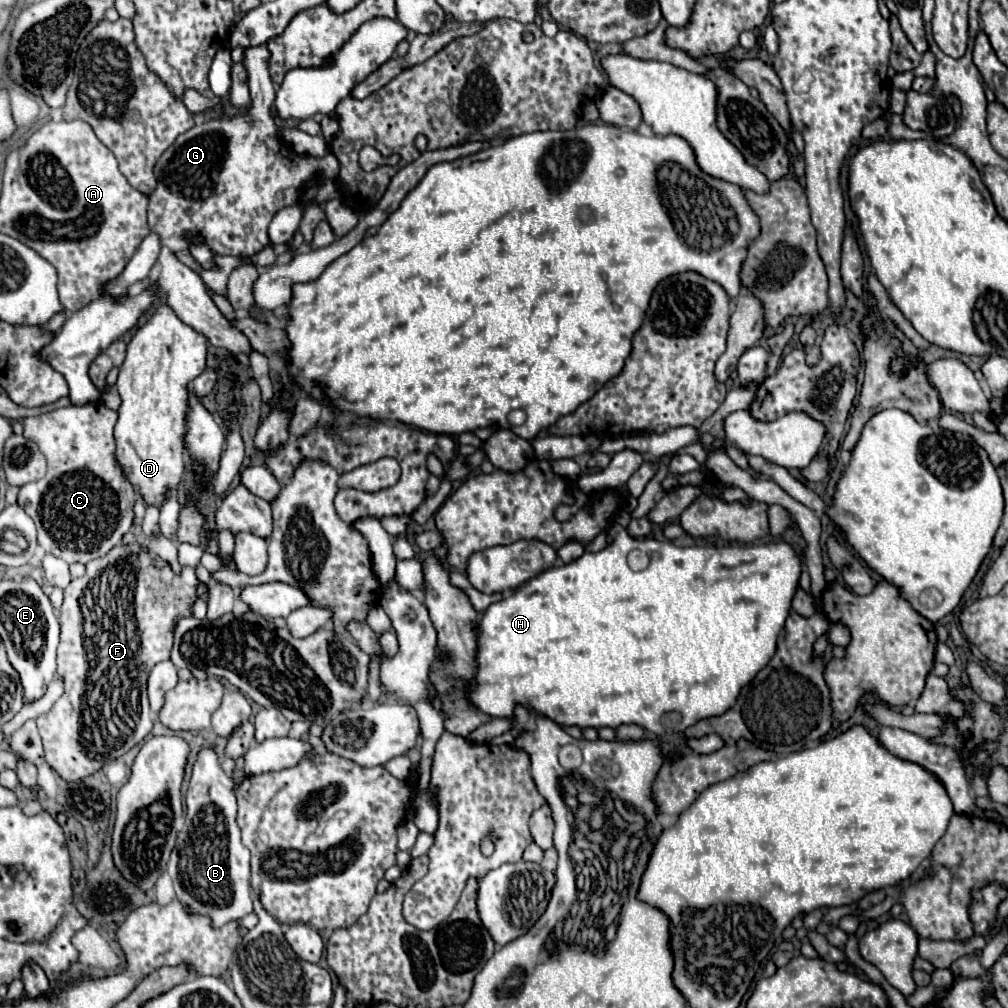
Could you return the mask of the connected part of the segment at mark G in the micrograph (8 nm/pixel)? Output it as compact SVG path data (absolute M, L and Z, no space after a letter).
M256 46L246 48L244 66L248 70L248 86L252 94L250 108L236 116L218 116L200 126L194 126L180 134L176 142L158 158L156 188L148 194L148 226L150 232L160 240L170 236L184 238L186 234L206 244L214 254L220 256L254 256L270 244L268 224L286 206L294 206L302 198L304 182L314 178L336 178L338 160L334 154L312 158L292 152L290 144L284 144L278 134L274 120L276 90L268 72L268 48Z

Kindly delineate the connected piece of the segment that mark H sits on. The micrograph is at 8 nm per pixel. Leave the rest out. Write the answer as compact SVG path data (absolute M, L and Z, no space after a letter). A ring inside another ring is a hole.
M613 523L608 531L613 533L612 544L600 552L586 552L582 558L558 566L548 568L528 580L526 584L518 586L510 596L500 602L494 602L486 608L482 618L476 624L476 676L466 692L466 700L478 708L480 712L488 714L490 718L514 718L516 706L524 706L534 714L550 718L558 726L578 726L578 728L618 728L622 724L638 724L658 736L672 736L684 732L688 726L696 724L698 720L712 718L724 714L734 702L744 684L748 684L756 672L760 672L770 658L774 656L777 648L778 637L784 629L784 622L792 608L792 592L800 586L800 574L804 570L804 554L796 550L788 542L768 542L758 546L708 546L708 544L694 544L694 546L676 546L668 540L654 540L644 538L636 540L630 538L626 529L618 523ZM638 550L640 557L650 557L648 568L640 571L632 570L628 565L628 555L631 551ZM772 572L772 592L768 592L768 574Z

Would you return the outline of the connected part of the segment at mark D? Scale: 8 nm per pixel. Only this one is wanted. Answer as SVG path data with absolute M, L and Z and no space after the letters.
M168 304L156 306L156 310L148 316L148 320L142 326L136 328L136 334L128 342L126 360L120 366L116 382L116 388L122 398L114 430L116 458L122 464L122 468L128 472L128 480L134 484L136 492L144 496L146 504L160 506L164 500L164 492L168 488L176 488L176 484L182 478L184 456L186 456L184 432L188 430L186 414L188 414L190 384L196 376L200 376L206 370L206 354L208 354L208 338L202 332L196 332L194 328L184 324Z

